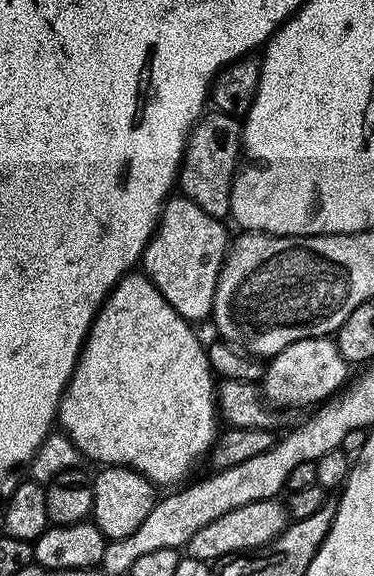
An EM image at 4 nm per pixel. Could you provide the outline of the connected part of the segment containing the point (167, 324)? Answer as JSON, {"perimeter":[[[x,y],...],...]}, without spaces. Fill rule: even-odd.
{"perimeter":[[[130,273],[124,275],[120,281],[113,286],[113,292],[105,298],[101,304],[101,311],[93,318],[93,323],[89,326],[89,335],[85,338],[85,348],[81,350],[81,356],[77,358],[77,364],[73,370],[73,376],[69,379],[69,384],[65,386],[65,393],[61,396],[61,408],[57,410],[59,427],[64,434],[69,436],[70,441],[77,446],[86,460],[98,459],[101,465],[116,465],[118,467],[130,467],[132,471],[137,471],[140,475],[145,475],[154,485],[161,483],[165,487],[172,488],[174,485],[181,485],[193,471],[193,466],[204,457],[210,454],[211,448],[219,438],[217,423],[219,424],[219,412],[217,409],[217,397],[215,394],[215,372],[209,365],[209,353],[206,344],[197,340],[197,335],[193,331],[189,320],[185,319],[155,289],[155,285],[144,273]]]}

